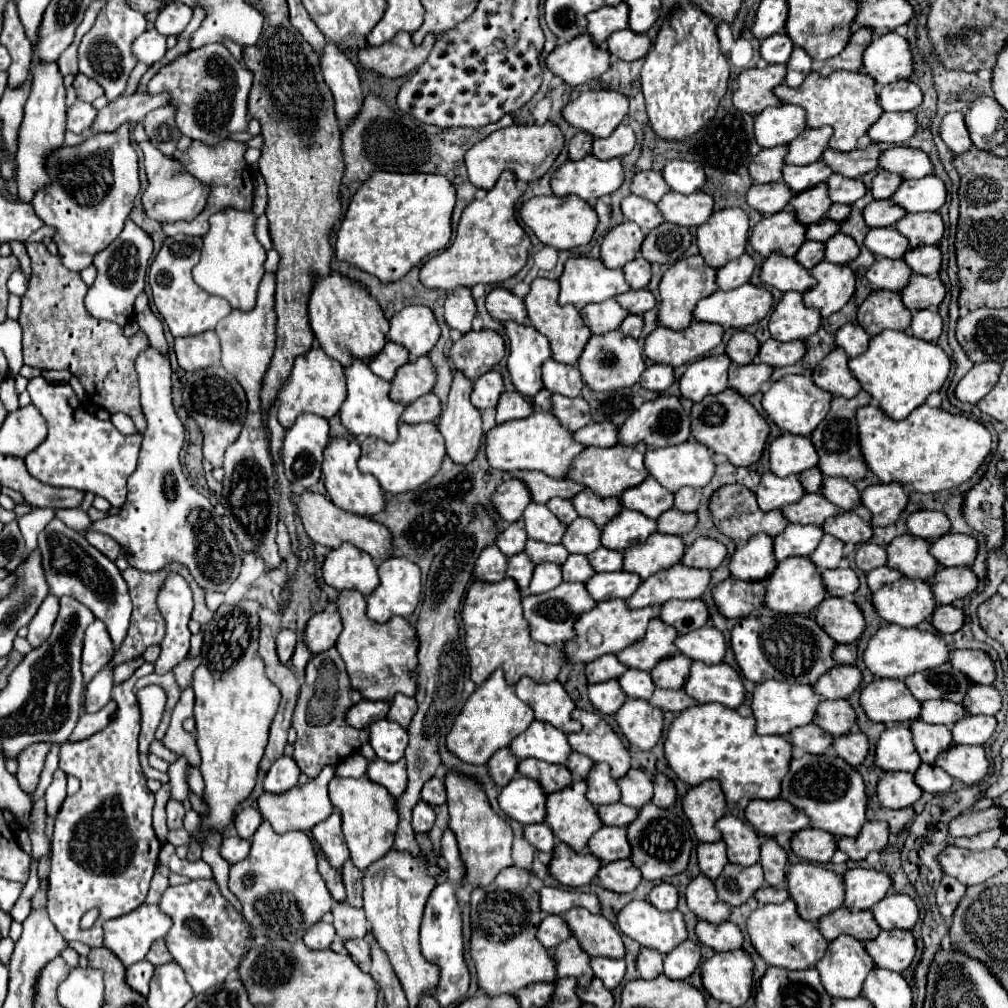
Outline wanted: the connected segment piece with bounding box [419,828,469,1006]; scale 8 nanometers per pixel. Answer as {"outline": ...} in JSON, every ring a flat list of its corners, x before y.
{"outline":[[449,828,443,832,439,854,447,862,447,880,443,884,435,886,427,900,423,922,421,922,419,944,421,944,421,954,425,956,425,960,439,968,439,984,437,984,435,996,441,1006,449,1006,449,1004,457,1002,459,998,463,998,469,988,469,970,463,960,463,922,461,922,461,910,459,910,459,904,455,898,455,886,461,886,465,870,461,864,455,834]]}

